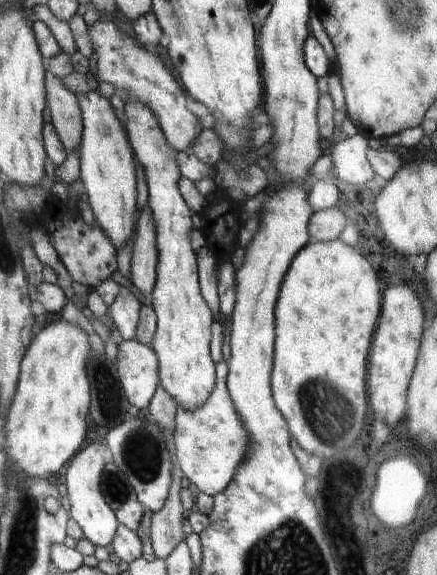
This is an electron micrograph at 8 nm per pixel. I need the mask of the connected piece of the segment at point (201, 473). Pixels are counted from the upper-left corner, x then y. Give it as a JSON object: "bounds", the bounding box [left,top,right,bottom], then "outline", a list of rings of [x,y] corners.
{"bounds":[173,362,249,497],"outline":[[[217,362],[217,384],[207,402],[189,410],[177,405],[173,430],[174,455],[183,477],[209,497],[221,494],[231,480],[239,464],[245,460],[249,448],[249,432],[245,430],[235,404],[227,390],[228,364]]]}

